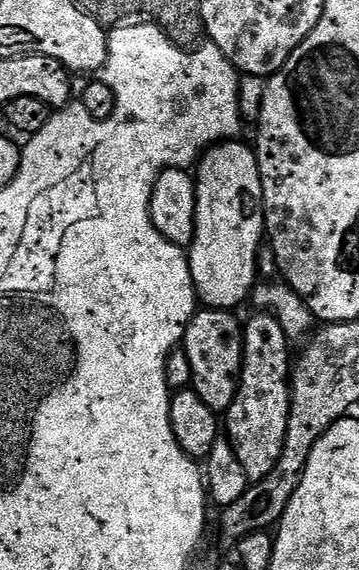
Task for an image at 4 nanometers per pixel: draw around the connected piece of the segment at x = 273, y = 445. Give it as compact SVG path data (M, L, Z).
M257 312L254 315L243 326L245 351L241 383L237 385L237 395L231 408L223 414L224 433L235 448L235 456L239 456L239 464L243 464L243 472L247 472L250 483L263 480L275 468L283 452L291 412L291 339L283 332L283 324L271 312Z

